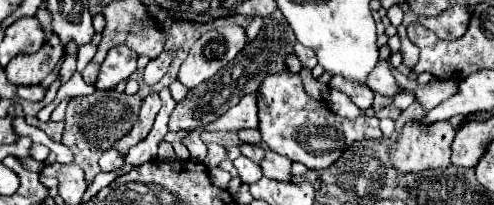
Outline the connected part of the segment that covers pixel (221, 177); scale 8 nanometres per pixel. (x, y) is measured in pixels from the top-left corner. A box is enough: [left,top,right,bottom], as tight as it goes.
[210,166,232,189]

